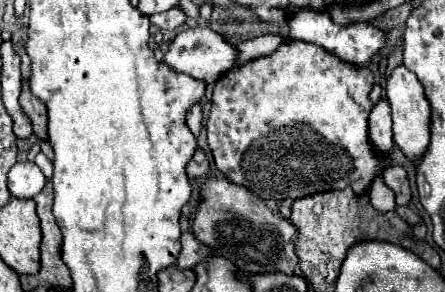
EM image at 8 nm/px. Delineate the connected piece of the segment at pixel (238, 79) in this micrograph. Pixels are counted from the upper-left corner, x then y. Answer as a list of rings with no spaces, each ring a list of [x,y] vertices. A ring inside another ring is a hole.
[[[284,41],[278,45],[278,49],[272,55],[260,57],[256,61],[250,61],[248,65],[226,71],[226,75],[222,75],[214,85],[212,109],[210,109],[210,117],[208,117],[208,125],[206,125],[208,127],[208,143],[210,143],[218,171],[222,171],[226,175],[226,179],[230,179],[232,183],[246,187],[260,199],[274,199],[274,201],[282,201],[286,197],[298,199],[304,195],[332,191],[332,189],[344,189],[344,187],[352,187],[356,195],[368,193],[374,179],[380,177],[392,165],[390,155],[376,153],[372,147],[372,141],[368,137],[368,115],[374,107],[370,101],[372,87],[374,87],[374,75],[368,67],[356,67],[352,63],[346,63],[346,61],[338,59],[334,53],[326,51],[324,47],[314,45],[314,43],[304,43],[304,41]]]

